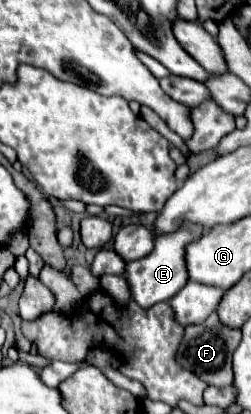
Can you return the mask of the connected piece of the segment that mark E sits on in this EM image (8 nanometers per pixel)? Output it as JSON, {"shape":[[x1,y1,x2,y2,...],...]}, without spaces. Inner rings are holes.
{"shape":[[184,225,184,229,178,229,176,233,160,235,154,239,154,251,146,255,144,259,132,261,126,265,126,279,130,283,130,291,134,301,148,309,156,303,172,299,186,283,188,283,188,269,186,269,186,245,200,239,200,227,198,225]]}

